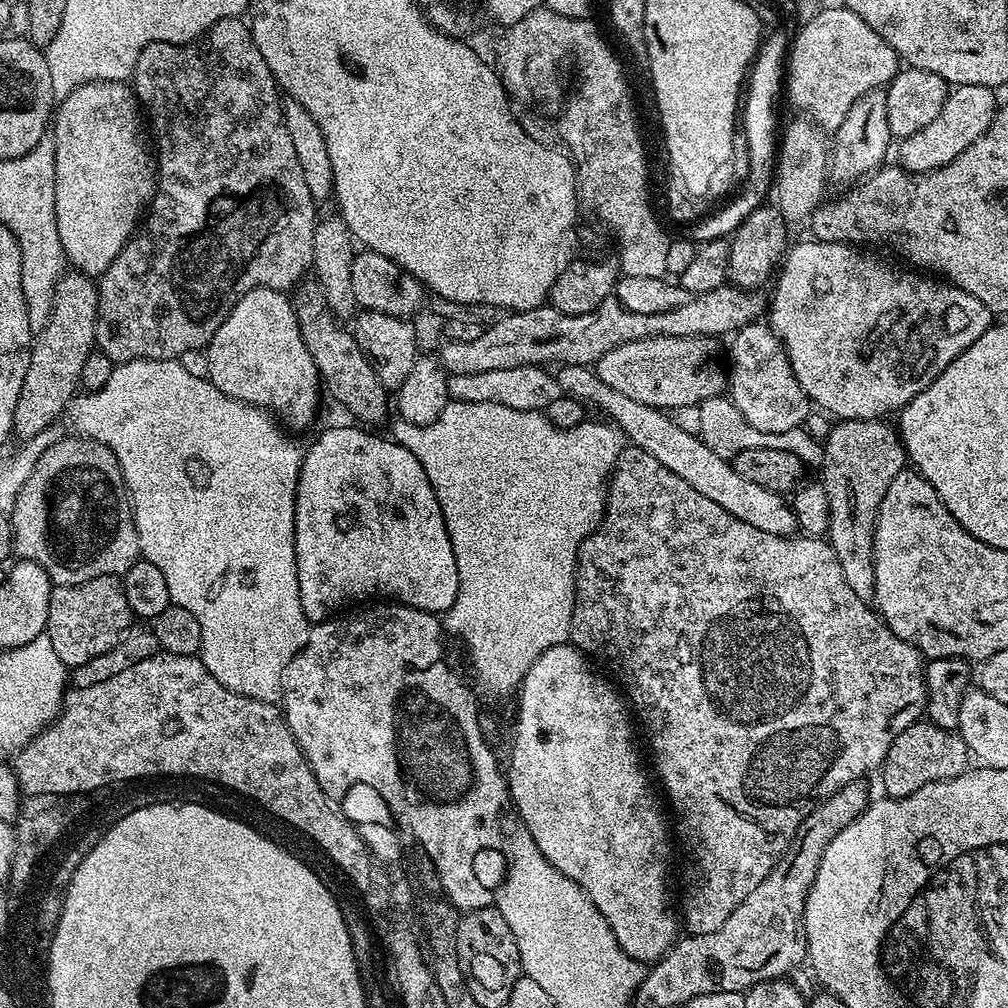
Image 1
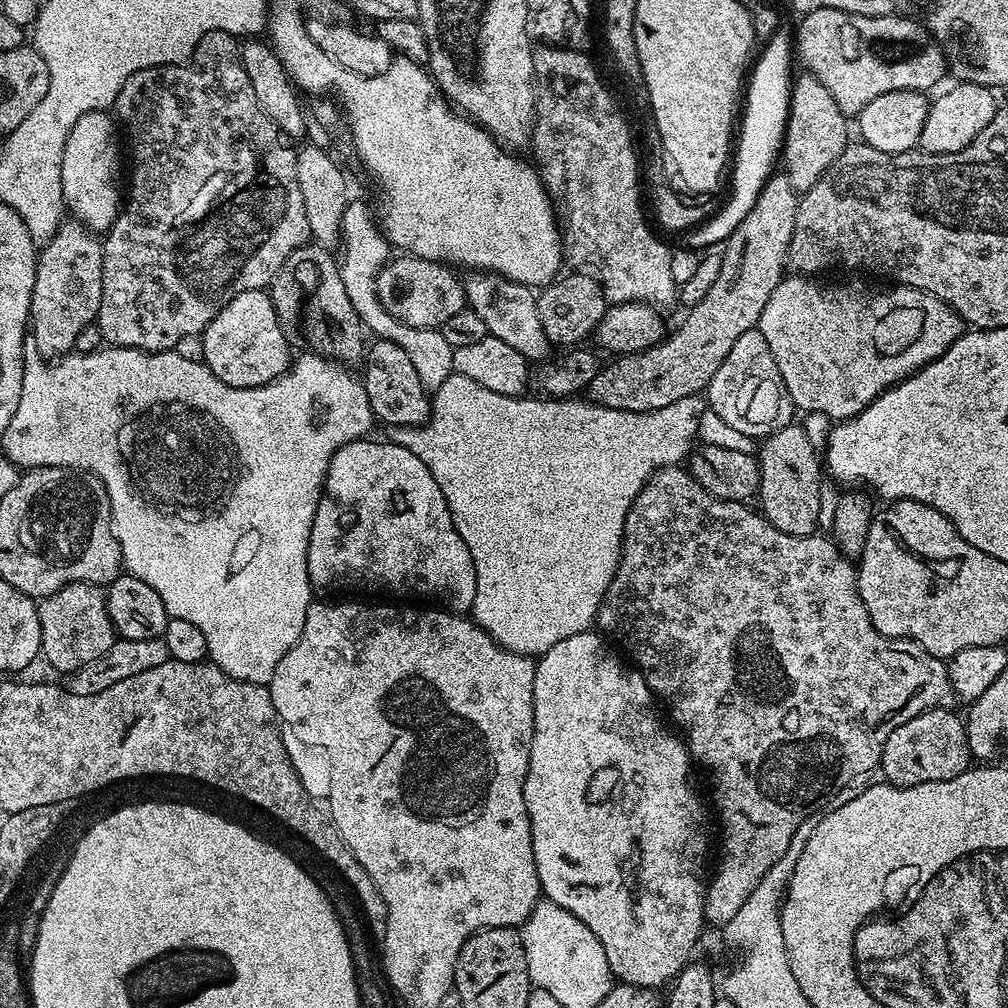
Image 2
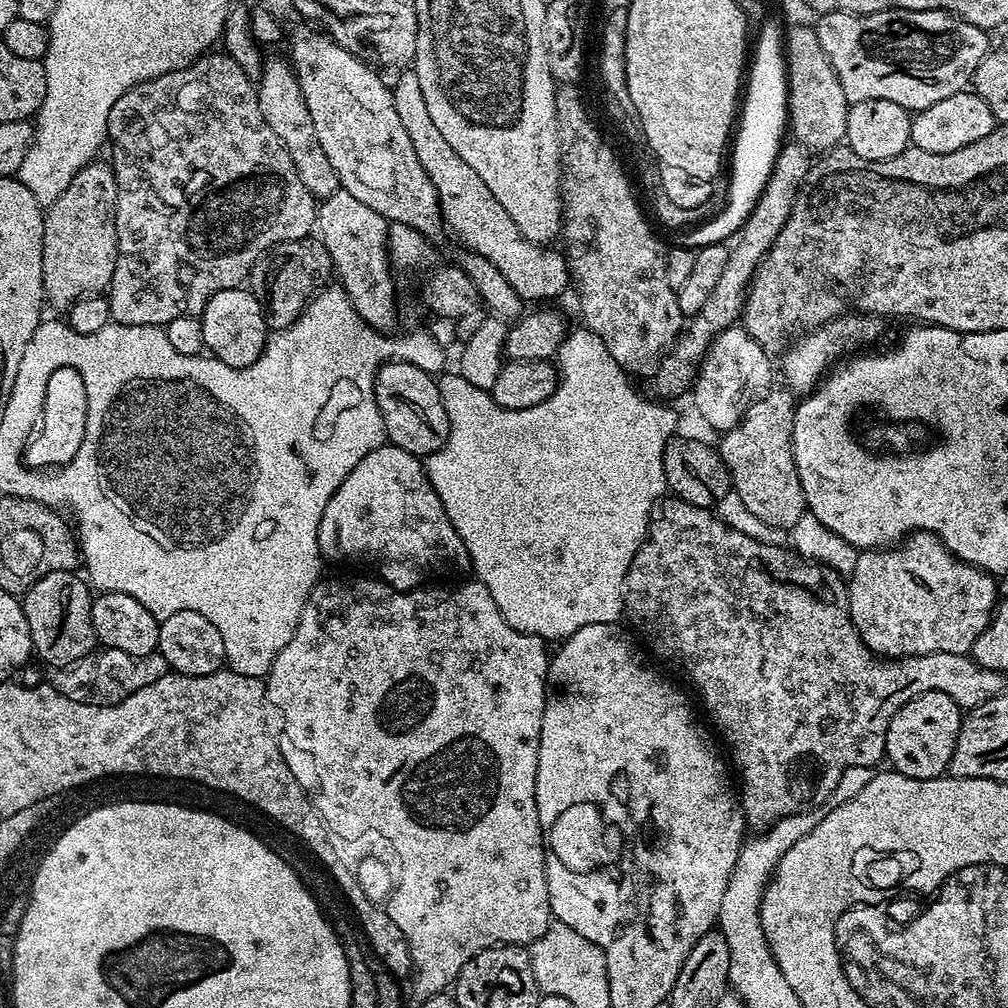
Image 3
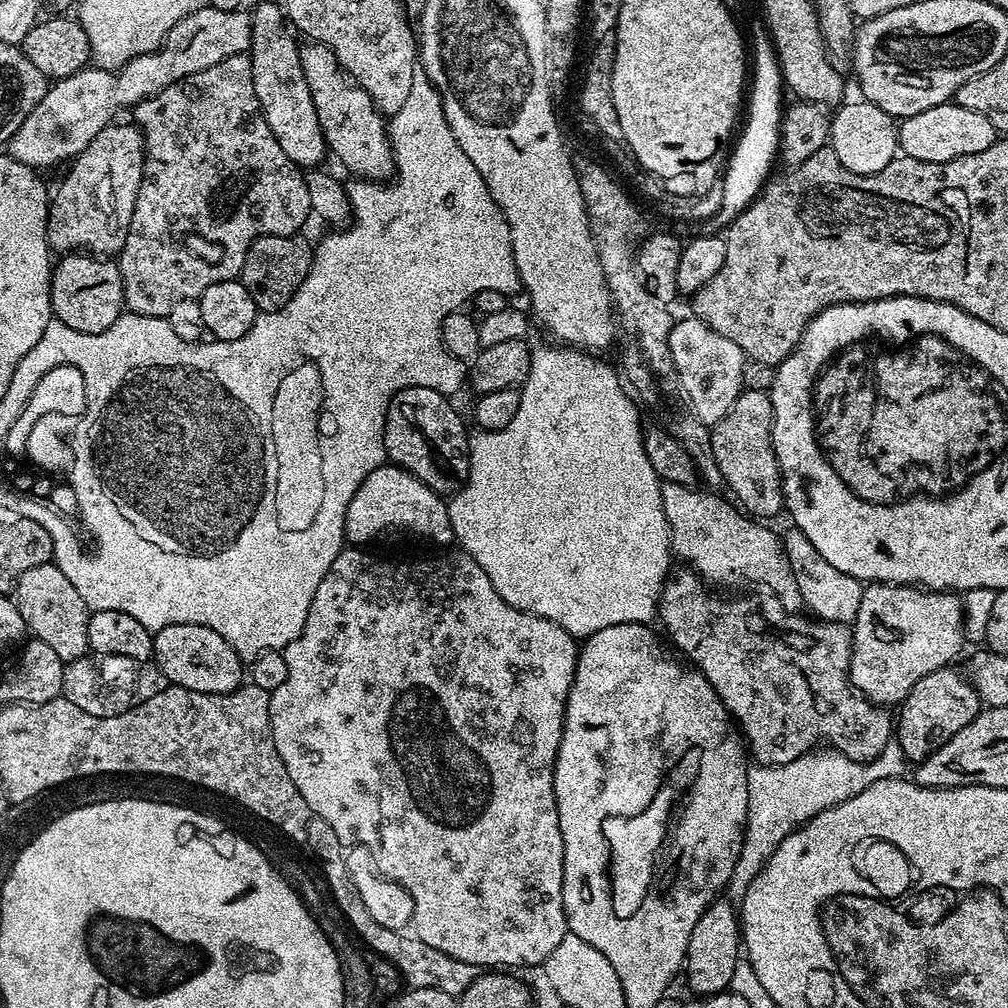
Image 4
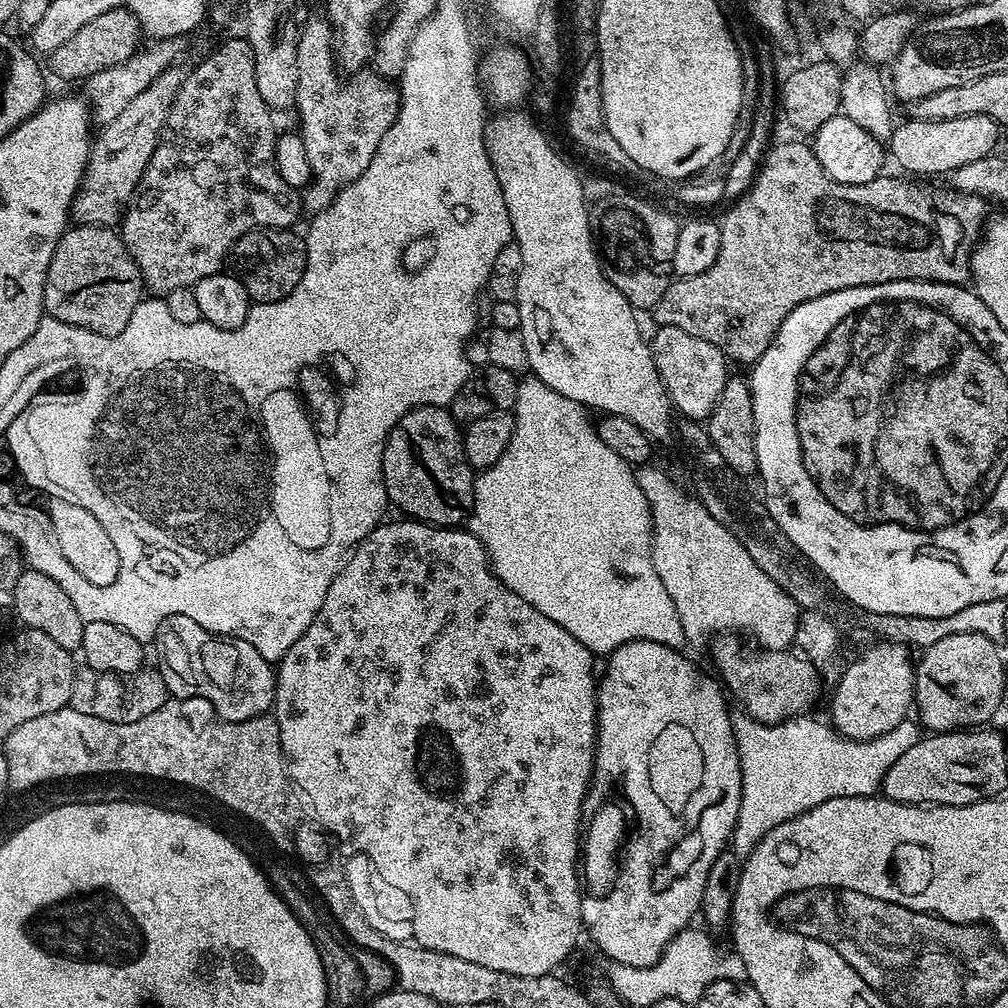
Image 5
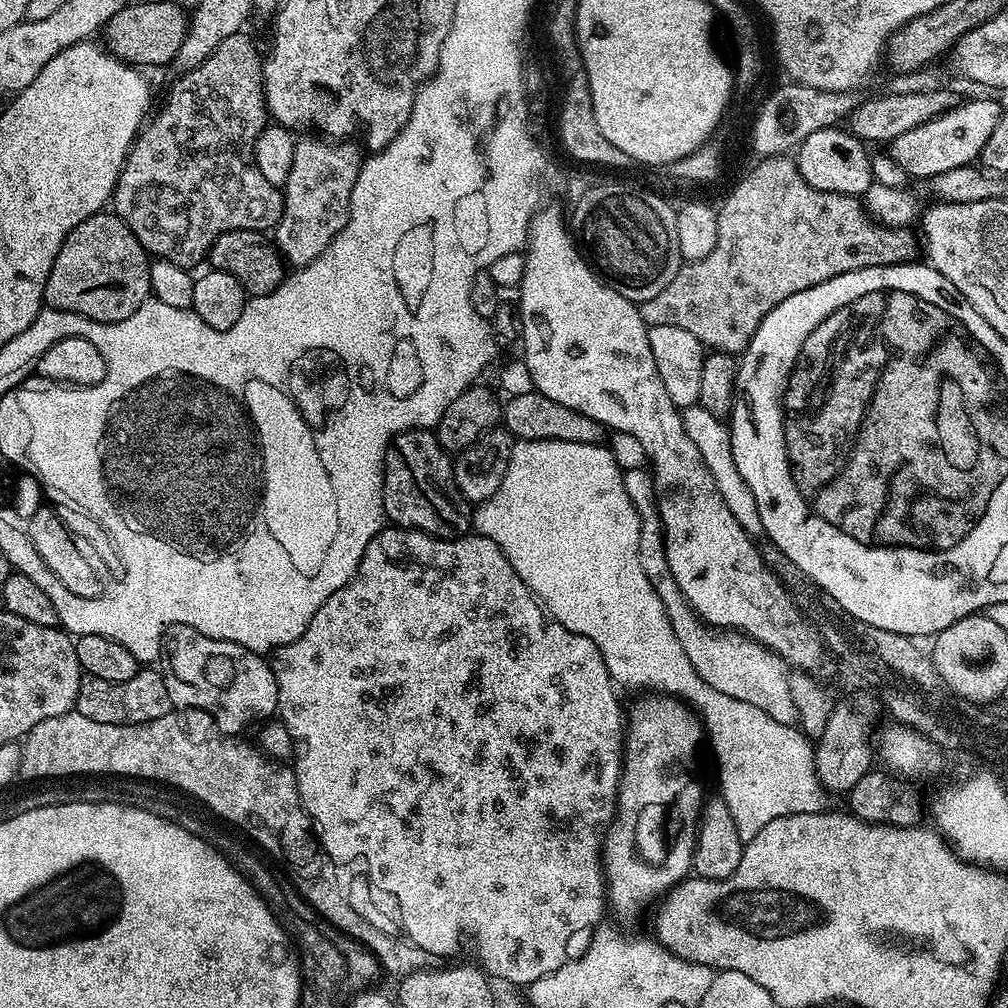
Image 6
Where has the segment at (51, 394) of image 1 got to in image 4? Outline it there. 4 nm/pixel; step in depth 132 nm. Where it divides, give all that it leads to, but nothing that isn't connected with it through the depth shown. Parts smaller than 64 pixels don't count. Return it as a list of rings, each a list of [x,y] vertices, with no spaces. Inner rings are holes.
[[[135,123],[107,124],[71,161],[72,169],[50,196],[48,247],[60,254],[83,250],[94,257],[112,258],[124,249],[130,218],[144,177],[144,136]]]

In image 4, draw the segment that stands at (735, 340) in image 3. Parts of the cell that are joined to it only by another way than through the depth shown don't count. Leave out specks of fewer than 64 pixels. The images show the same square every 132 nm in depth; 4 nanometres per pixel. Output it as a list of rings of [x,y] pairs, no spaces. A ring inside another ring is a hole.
[[[695,318],[677,319],[668,336],[672,351],[672,364],[678,370],[678,378],[687,407],[701,424],[715,426],[736,405],[741,392],[745,391],[744,364],[746,357],[741,348],[730,338],[722,338],[706,322]]]

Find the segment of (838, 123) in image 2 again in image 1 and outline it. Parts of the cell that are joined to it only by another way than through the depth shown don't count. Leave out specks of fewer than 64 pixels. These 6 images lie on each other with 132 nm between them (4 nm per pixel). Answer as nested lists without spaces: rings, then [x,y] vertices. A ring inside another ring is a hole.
[[[803,119],[794,121],[785,132],[783,129],[775,158],[774,207],[789,222],[811,217],[825,199],[824,182],[830,178],[829,137],[811,119]]]

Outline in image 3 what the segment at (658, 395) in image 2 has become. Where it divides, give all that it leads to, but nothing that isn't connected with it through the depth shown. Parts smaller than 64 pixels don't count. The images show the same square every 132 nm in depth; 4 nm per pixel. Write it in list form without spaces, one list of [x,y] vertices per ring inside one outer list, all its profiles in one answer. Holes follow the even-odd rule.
[[[788,142],[780,149],[773,164],[773,170],[770,171],[769,180],[761,196],[757,198],[752,213],[746,218],[731,241],[726,267],[722,279],[718,282],[718,287],[714,289],[714,294],[710,294],[706,306],[702,306],[702,310],[691,321],[692,329],[690,329],[690,324],[687,330],[681,331],[680,335],[676,337],[676,343],[659,357],[660,369],[656,372],[658,395],[680,396],[683,392],[685,395],[695,384],[696,373],[699,372],[704,357],[708,355],[712,341],[743,317],[744,303],[748,297],[748,288],[752,285],[754,274],[760,268],[760,263],[764,261],[764,255],[774,246],[778,234],[782,234],[782,226],[786,226],[794,210],[794,202],[798,198],[800,187],[804,184],[804,179],[808,176],[808,171],[811,170],[813,163],[809,149],[802,144]]]

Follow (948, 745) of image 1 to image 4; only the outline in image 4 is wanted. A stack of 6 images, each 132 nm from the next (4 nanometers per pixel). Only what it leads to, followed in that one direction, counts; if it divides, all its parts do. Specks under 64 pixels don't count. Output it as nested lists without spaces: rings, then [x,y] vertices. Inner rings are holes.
[[[949,666],[926,674],[918,682],[914,682],[910,694],[905,698],[903,704],[899,705],[900,720],[898,716],[894,724],[894,740],[895,743],[902,746],[905,761],[919,762],[926,759],[934,750],[938,750],[943,744],[950,742],[950,738],[954,738],[954,734],[958,734],[958,730],[962,730],[962,726],[974,722],[974,718],[982,711],[980,696],[967,679],[961,673],[959,676],[954,669],[955,667]]]

